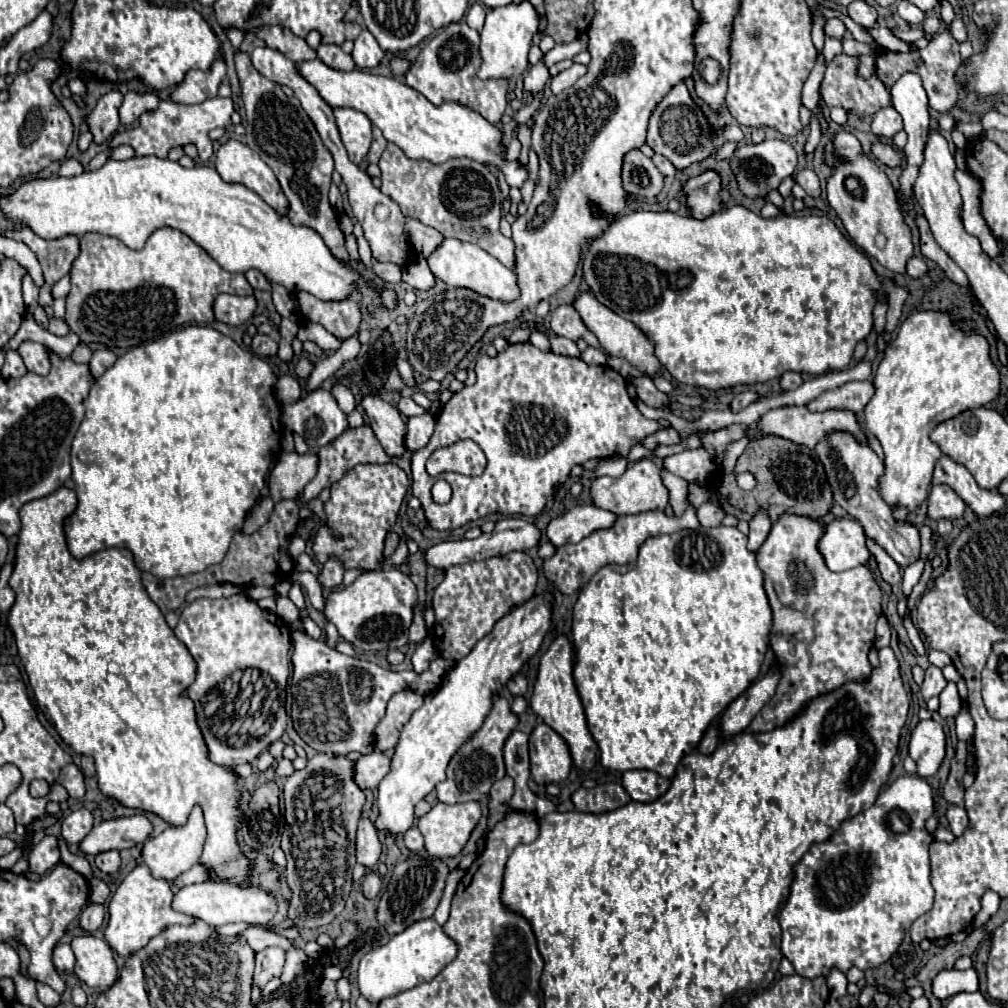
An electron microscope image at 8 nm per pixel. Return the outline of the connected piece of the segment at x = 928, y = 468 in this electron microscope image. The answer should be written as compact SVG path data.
M928 309L928 311L916 311L916 313L912 313L910 317L906 317L906 321L902 323L902 327L900 327L900 331L898 331L896 341L886 349L884 359L882 359L880 365L878 365L878 371L876 371L876 375L874 375L874 387L876 387L876 393L874 393L874 397L870 399L870 403L866 405L864 413L866 413L866 429L880 441L880 445L882 445L882 449L884 449L884 455L886 455L886 459L884 459L886 471L884 471L884 477L880 479L880 491L882 491L884 501L896 507L896 509L894 509L894 517L896 517L896 519L906 519L908 513L914 511L914 509L928 497L928 489L930 489L930 479L932 479L934 463L936 463L938 457L942 455L940 447L938 447L934 441L930 441L930 431L932 431L938 423L948 421L948 419L952 419L952 417L964 413L966 409L976 409L976 407L982 407L982 405L990 403L990 401L994 401L994 399L996 399L996 393L1000 393L1000 371L998 371L998 367L992 363L992 359L990 359L990 343L988 343L988 339L986 339L980 331L976 331L976 329L962 329L962 327L952 319L950 311L942 311L942 309L932 311L932 309Z

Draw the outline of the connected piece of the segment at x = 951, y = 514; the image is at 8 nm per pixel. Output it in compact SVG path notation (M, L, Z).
M938 485L930 489L928 497L928 517L938 521L938 519L958 519L962 517L966 505L960 501L960 495L948 487L948 485Z

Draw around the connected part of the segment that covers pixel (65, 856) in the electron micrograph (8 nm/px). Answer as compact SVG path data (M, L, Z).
M60 839L60 851L62 851L62 863L66 863L66 865L72 867L74 871L82 873L86 879L92 879L90 863L88 863L88 859L86 859L82 853L72 853L62 839Z

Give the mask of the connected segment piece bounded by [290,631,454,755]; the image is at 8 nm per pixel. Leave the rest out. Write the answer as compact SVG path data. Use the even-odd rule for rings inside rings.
M292 631L292 647L292 723L304 743L322 753L372 753L376 725L384 717L388 699L402 689L412 689L426 695L434 691L444 675L454 667L454 661L438 657L422 675L416 675L414 671L392 673L376 663L342 655L324 641L308 637L304 631ZM342 709L348 721L342 721Z

